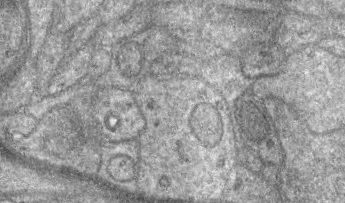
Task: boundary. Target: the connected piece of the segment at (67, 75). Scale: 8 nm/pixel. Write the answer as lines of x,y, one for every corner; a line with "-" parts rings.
93,43
85,45
70,60
63,64
48,87
48,95
59,94
86,77
95,49
96,46

